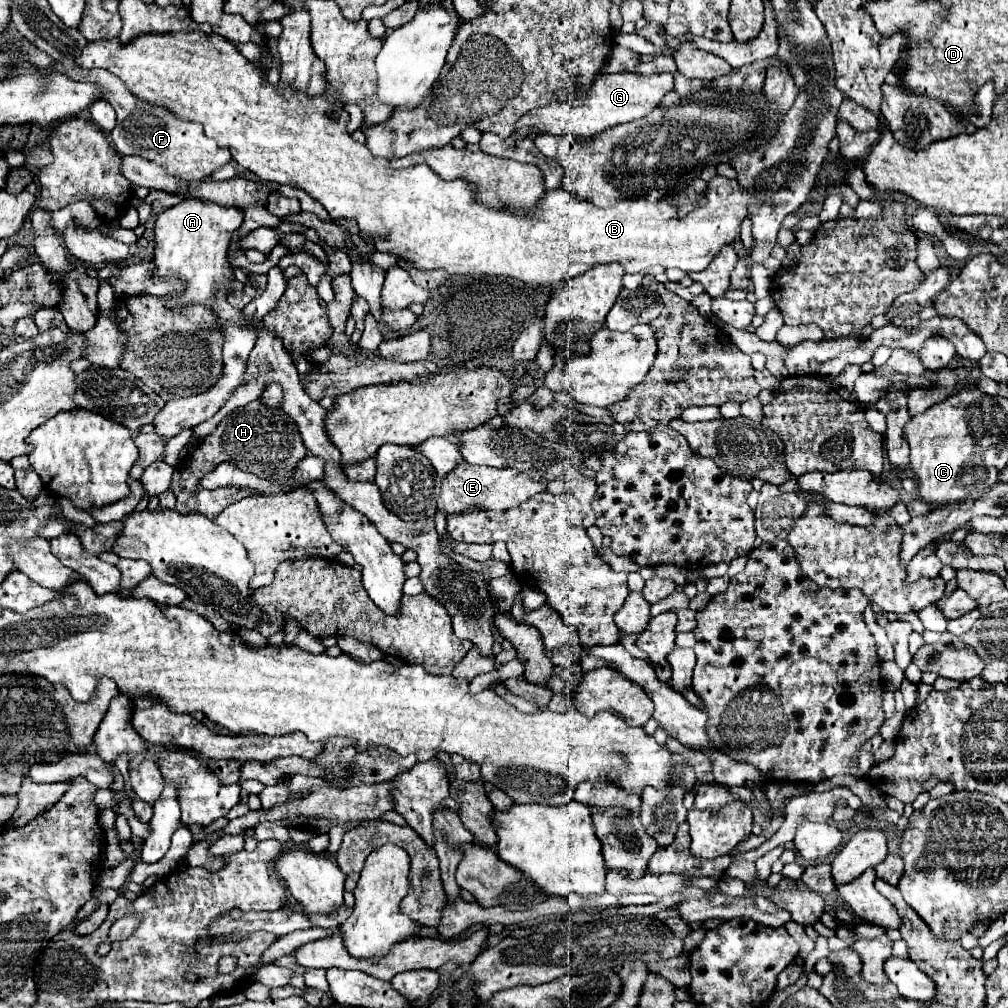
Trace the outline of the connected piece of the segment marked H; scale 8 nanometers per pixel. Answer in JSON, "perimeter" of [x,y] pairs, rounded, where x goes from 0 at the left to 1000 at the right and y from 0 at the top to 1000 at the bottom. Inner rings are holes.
{"perimeter":[[[258,397],[248,399],[242,405],[234,405],[228,413],[216,419],[210,431],[206,431],[200,440],[194,442],[194,446],[188,450],[188,454],[183,454],[171,474],[169,486],[175,490],[175,506],[179,510],[196,508],[206,514],[216,512],[222,504],[228,500],[240,496],[242,492],[252,492],[254,488],[244,488],[244,484],[214,484],[204,486],[198,482],[198,476],[202,470],[210,468],[216,460],[232,456],[236,464],[248,470],[264,472],[264,476],[284,476],[288,468],[292,468],[292,460],[296,460],[298,452],[304,452],[304,442],[300,440],[300,435],[296,433],[296,425],[292,425],[292,417],[284,413],[282,409],[276,409],[276,405],[264,405]]]}

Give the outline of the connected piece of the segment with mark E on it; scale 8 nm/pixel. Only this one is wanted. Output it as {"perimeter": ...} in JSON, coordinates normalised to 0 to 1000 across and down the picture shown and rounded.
{"perimeter":[[[462,458],[454,460],[450,468],[438,474],[438,490],[435,494],[435,504],[442,506],[442,510],[456,510],[460,506],[504,506],[526,492],[540,488],[542,478],[538,476],[538,468],[510,468],[506,464],[482,464],[482,462],[466,462]]]}

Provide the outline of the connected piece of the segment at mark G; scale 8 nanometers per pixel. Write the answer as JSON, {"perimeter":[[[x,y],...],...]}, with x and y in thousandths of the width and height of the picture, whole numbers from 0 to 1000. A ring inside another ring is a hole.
{"perimeter":[[[597,73],[591,77],[587,87],[581,95],[569,99],[569,101],[550,101],[542,107],[532,107],[522,111],[512,127],[538,127],[540,133],[567,133],[567,135],[589,135],[591,131],[597,131],[605,125],[627,121],[637,115],[641,115],[647,107],[653,105],[657,95],[669,87],[667,73],[649,73],[649,75],[637,75],[637,73]]]}

